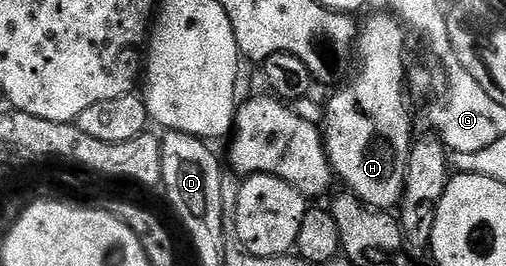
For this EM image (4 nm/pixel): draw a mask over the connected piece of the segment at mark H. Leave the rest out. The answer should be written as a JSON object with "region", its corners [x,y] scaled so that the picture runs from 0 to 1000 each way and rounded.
{"region":[[[783,60],[737,64],[723,94],[711,98],[702,158],[702,229],[706,214],[706,278],[684,312],[676,335],[666,335],[658,350],[658,368],[646,380],[646,421],[638,459],[638,511],[642,523],[642,579],[650,602],[652,628],[658,632],[664,677],[674,680],[684,714],[706,741],[713,759],[733,786],[775,789],[791,774],[792,737],[800,714],[800,647],[804,643],[804,598],[808,571],[816,560],[820,496],[816,500],[816,440],[808,429],[808,380],[800,368],[800,335],[804,338],[804,256],[800,259],[800,124],[794,83]]]}

